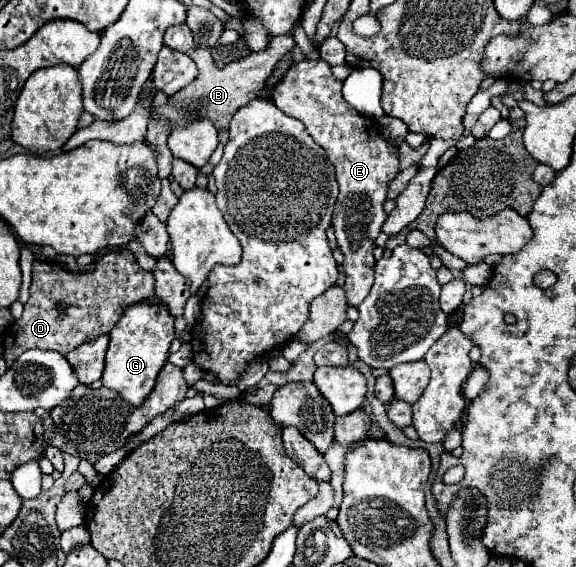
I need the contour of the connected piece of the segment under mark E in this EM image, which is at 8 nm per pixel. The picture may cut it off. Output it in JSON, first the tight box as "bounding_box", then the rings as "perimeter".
{"bounding_box":[274,59,400,307],"perimeter":[[[304,59],[294,63],[286,77],[276,85],[274,105],[286,115],[304,123],[308,135],[326,151],[336,169],[340,193],[334,205],[332,227],[337,245],[344,253],[344,291],[348,303],[358,307],[372,287],[376,263],[372,251],[376,247],[374,241],[380,233],[380,227],[388,217],[382,207],[386,201],[388,185],[400,173],[398,149],[384,139],[376,119],[360,115],[350,103],[344,101],[342,81],[334,79],[330,65],[322,59]]]}

